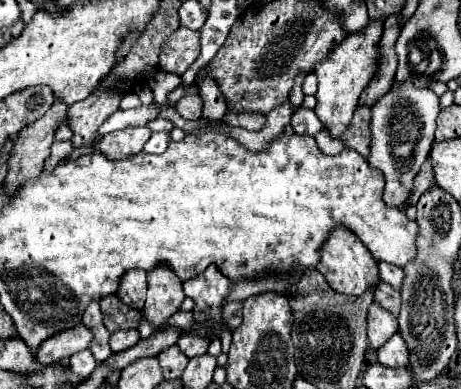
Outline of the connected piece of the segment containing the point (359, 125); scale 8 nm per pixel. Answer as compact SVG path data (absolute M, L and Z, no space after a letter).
M356 108L350 128L340 136L346 148L356 150L364 160L370 158L370 108Z

